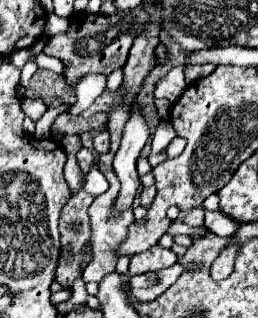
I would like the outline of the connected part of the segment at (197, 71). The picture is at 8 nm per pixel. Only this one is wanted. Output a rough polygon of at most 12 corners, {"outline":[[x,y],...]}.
{"outline":[[186,66],[186,82],[208,76],[216,66]]}

